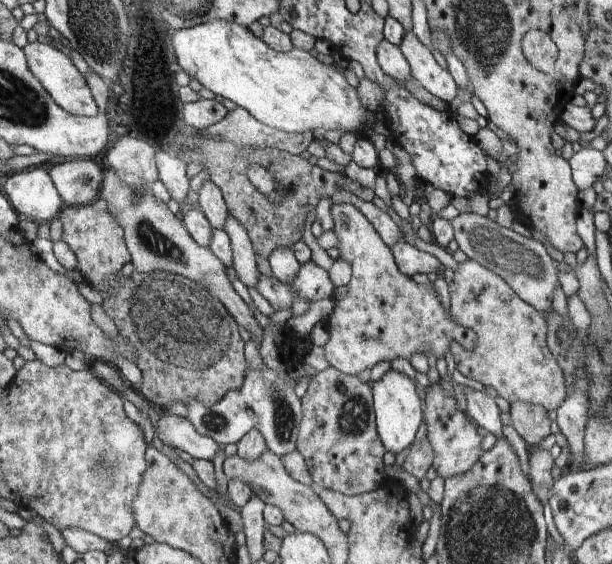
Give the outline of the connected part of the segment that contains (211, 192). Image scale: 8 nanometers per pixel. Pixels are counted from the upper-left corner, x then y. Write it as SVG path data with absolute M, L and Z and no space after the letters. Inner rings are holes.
M205 180L197 192L198 207L211 222L213 228L223 228L229 215L228 204L220 187L213 181Z

